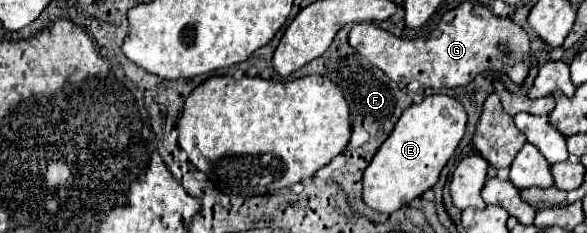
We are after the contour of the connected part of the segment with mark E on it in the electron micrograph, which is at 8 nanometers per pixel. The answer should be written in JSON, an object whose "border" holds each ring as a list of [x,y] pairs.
{"border":[[[430,95],[418,105],[410,105],[390,137],[380,145],[362,177],[362,199],[378,213],[394,213],[412,199],[428,191],[440,177],[440,171],[456,151],[466,129],[464,107],[448,95]]]}

